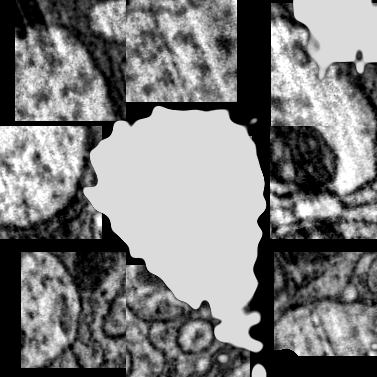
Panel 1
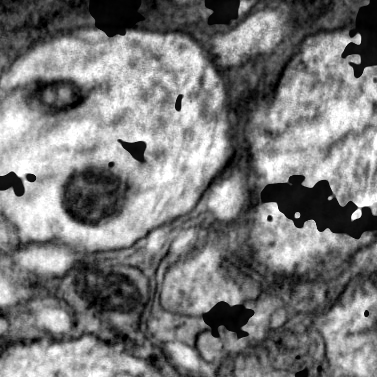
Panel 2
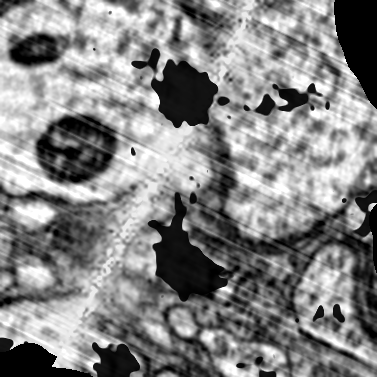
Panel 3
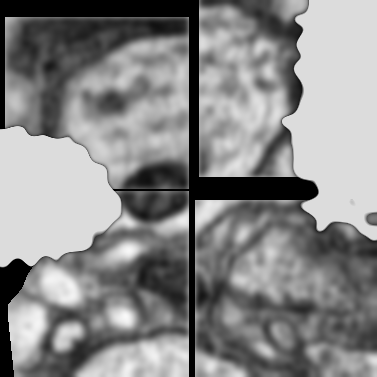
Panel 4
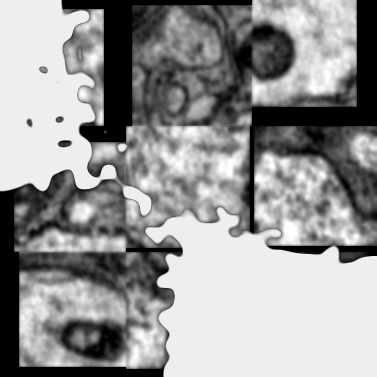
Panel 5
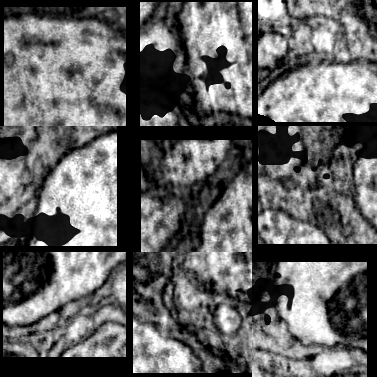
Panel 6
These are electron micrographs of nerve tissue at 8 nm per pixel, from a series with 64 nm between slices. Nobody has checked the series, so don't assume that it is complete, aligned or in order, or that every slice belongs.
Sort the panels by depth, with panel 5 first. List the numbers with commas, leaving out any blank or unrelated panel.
5, 2, 3, 4, 6, 1

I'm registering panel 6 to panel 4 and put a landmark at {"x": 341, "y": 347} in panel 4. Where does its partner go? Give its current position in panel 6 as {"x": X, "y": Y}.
{"x": 285, "y": 219}

